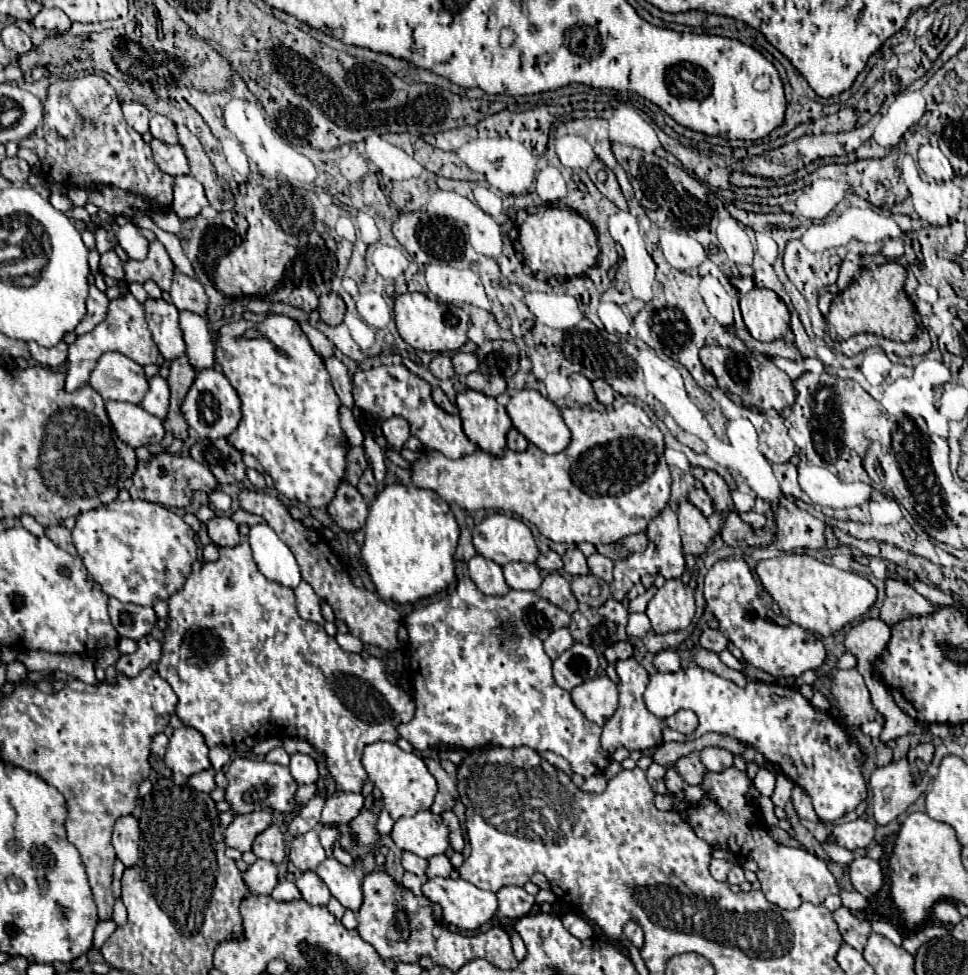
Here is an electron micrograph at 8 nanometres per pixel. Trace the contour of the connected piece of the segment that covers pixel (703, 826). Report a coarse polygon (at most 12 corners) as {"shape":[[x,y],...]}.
{"shape":[[736,766],[706,772],[688,824],[752,858],[766,900],[794,910],[838,894],[826,860],[776,844]]}

